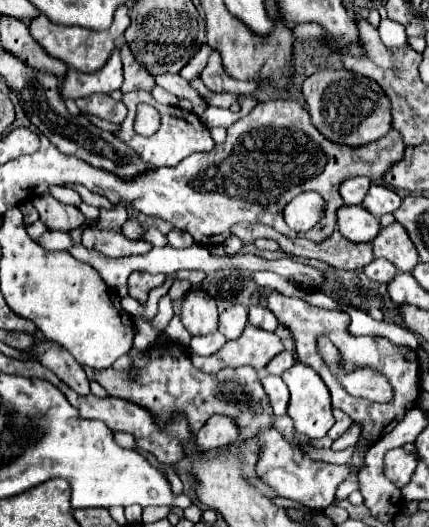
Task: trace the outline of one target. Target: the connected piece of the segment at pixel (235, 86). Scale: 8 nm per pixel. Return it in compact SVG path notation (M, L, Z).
M213 50L211 58L209 58L209 64L206 65L203 74L201 74L201 80L205 80L205 86L213 92L235 92L239 96L245 96L245 94L253 94L257 88L259 88L259 82L241 82L241 80L235 80L231 78L225 70L223 70L223 64L221 64L221 58L217 58L219 52Z

